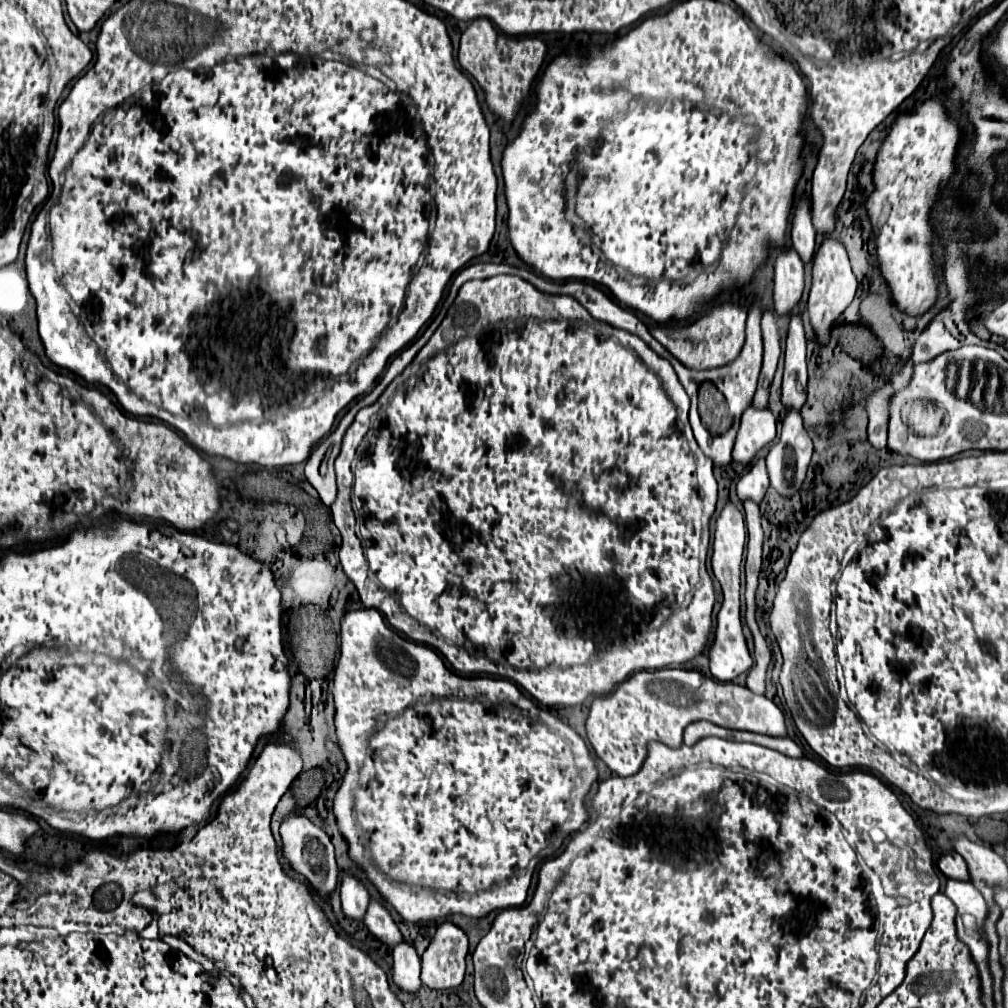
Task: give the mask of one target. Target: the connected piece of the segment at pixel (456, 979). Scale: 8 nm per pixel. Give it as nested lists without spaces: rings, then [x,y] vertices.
[[[444,921],[434,939],[428,945],[430,949],[424,951],[422,955],[422,983],[430,989],[452,989],[458,987],[464,981],[464,971],[466,971],[466,953],[469,953],[469,941],[466,933],[456,927],[450,921]]]

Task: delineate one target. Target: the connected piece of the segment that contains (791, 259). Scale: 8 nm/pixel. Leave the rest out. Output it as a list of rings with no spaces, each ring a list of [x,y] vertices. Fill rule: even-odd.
[[[784,249],[774,265],[774,313],[790,315],[804,291],[804,263],[794,249]]]

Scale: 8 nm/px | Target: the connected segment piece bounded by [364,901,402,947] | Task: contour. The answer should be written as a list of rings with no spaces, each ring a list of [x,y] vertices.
[[[370,901],[364,923],[366,923],[368,931],[388,947],[396,947],[402,941],[402,935],[400,935],[396,923],[392,921],[388,909],[376,901]]]

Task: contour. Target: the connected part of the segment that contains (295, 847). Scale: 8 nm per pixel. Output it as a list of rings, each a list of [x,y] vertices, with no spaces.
[[[292,813],[280,827],[280,835],[282,835],[282,855],[288,861],[288,865],[300,873],[302,877],[306,877],[306,881],[310,883],[310,887],[322,897],[322,899],[330,899],[330,895],[334,893],[336,885],[338,885],[338,865],[334,859],[334,845],[330,841],[330,837],[316,827],[314,823],[310,823],[306,817]]]

